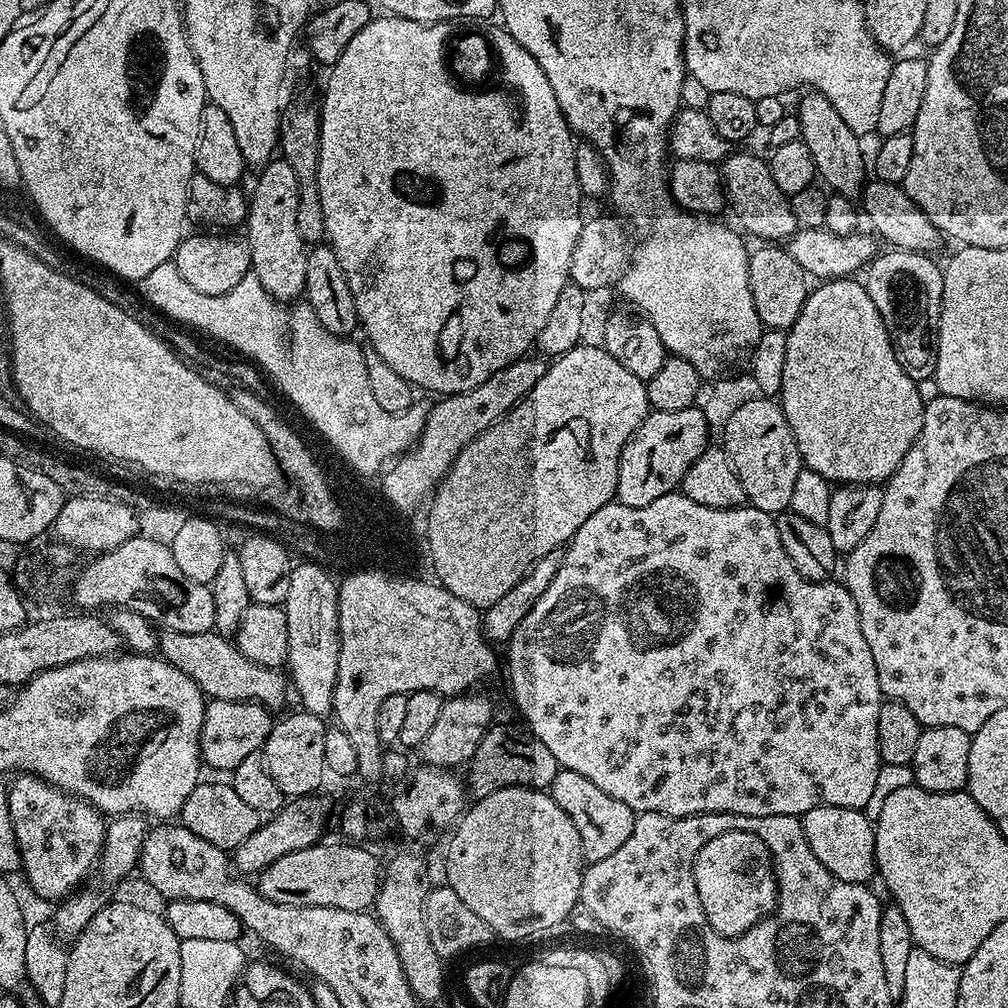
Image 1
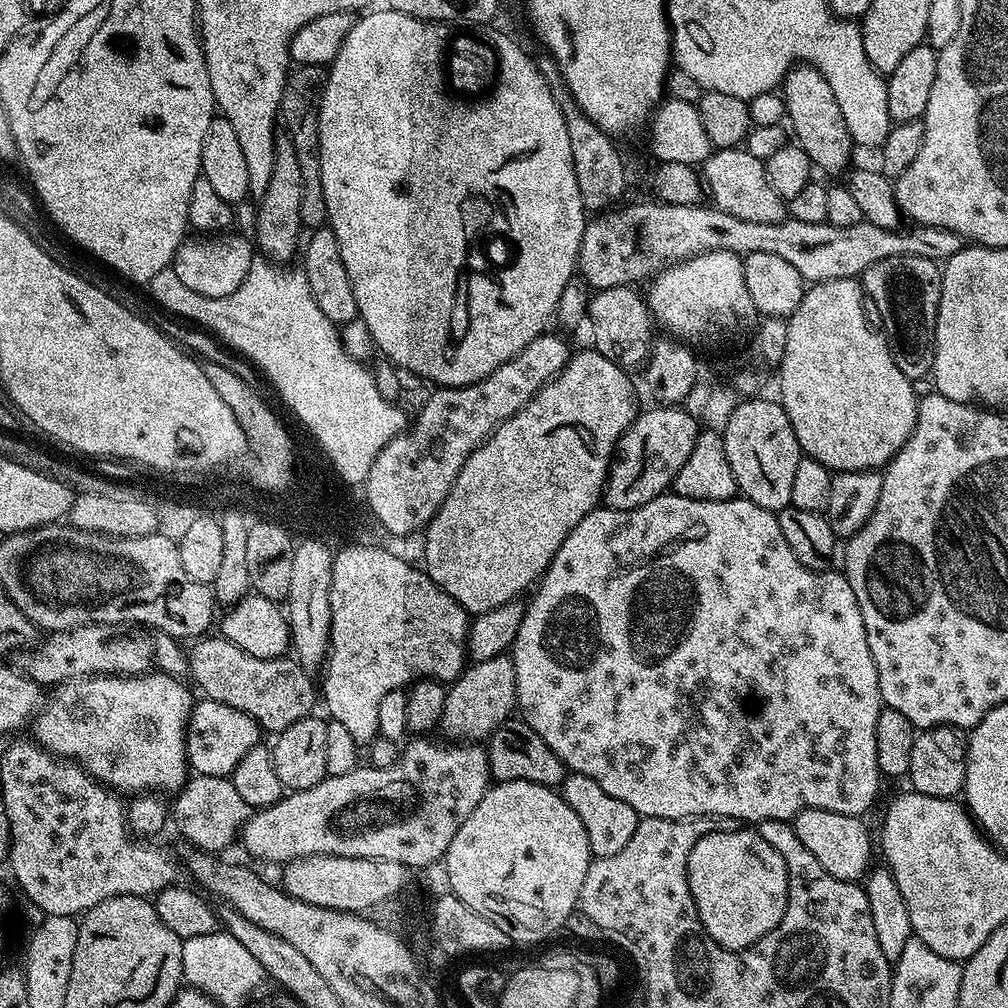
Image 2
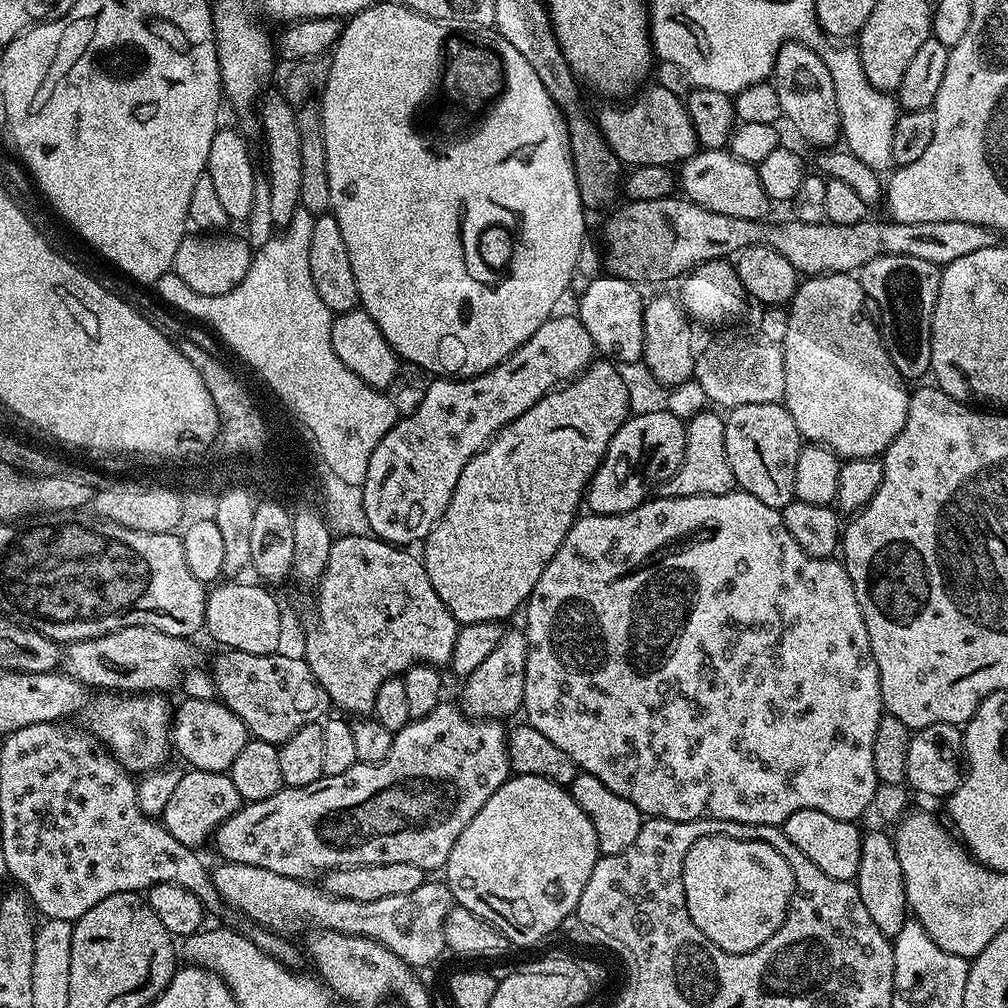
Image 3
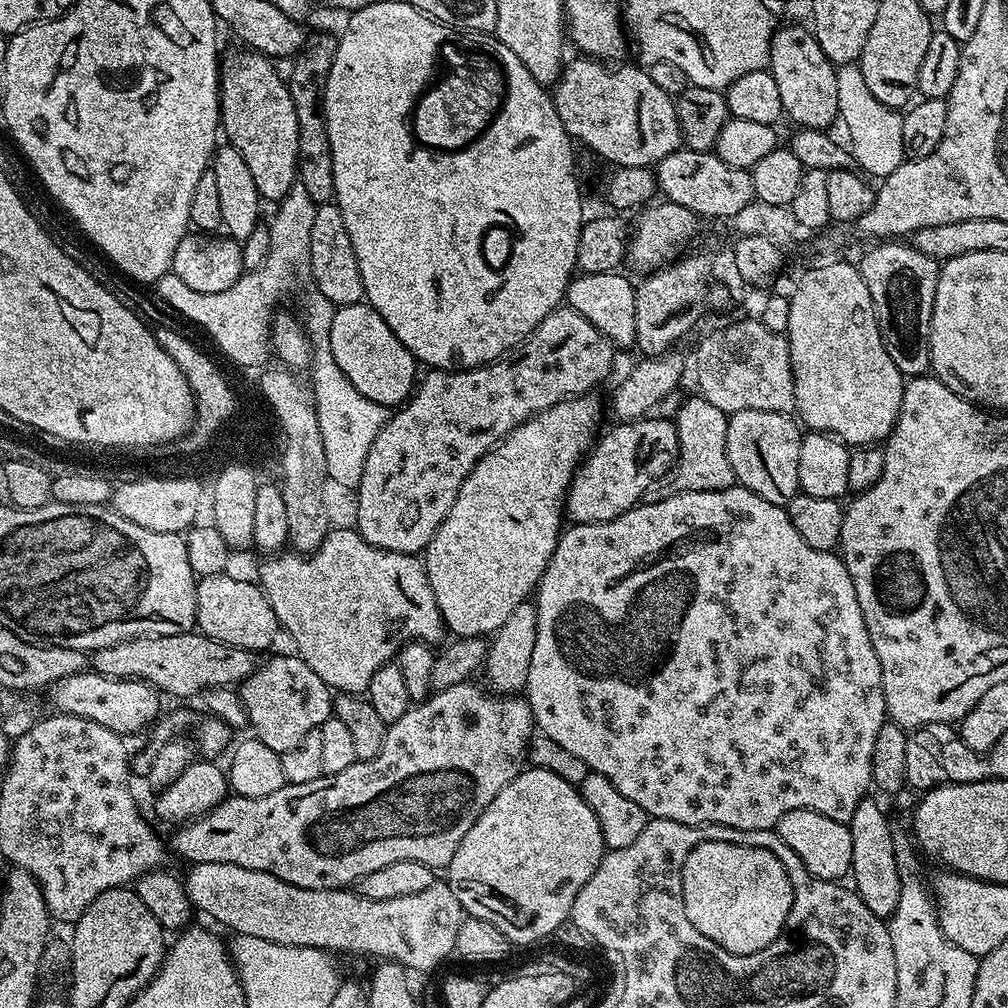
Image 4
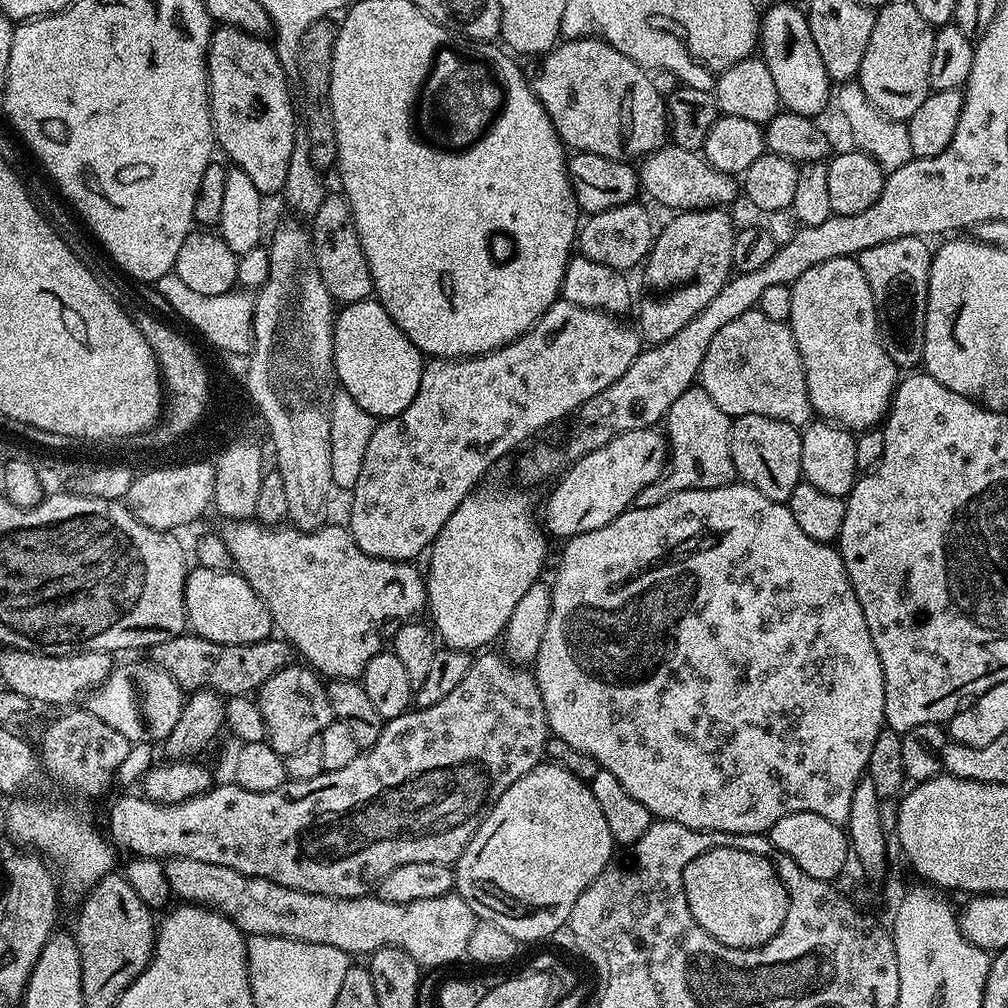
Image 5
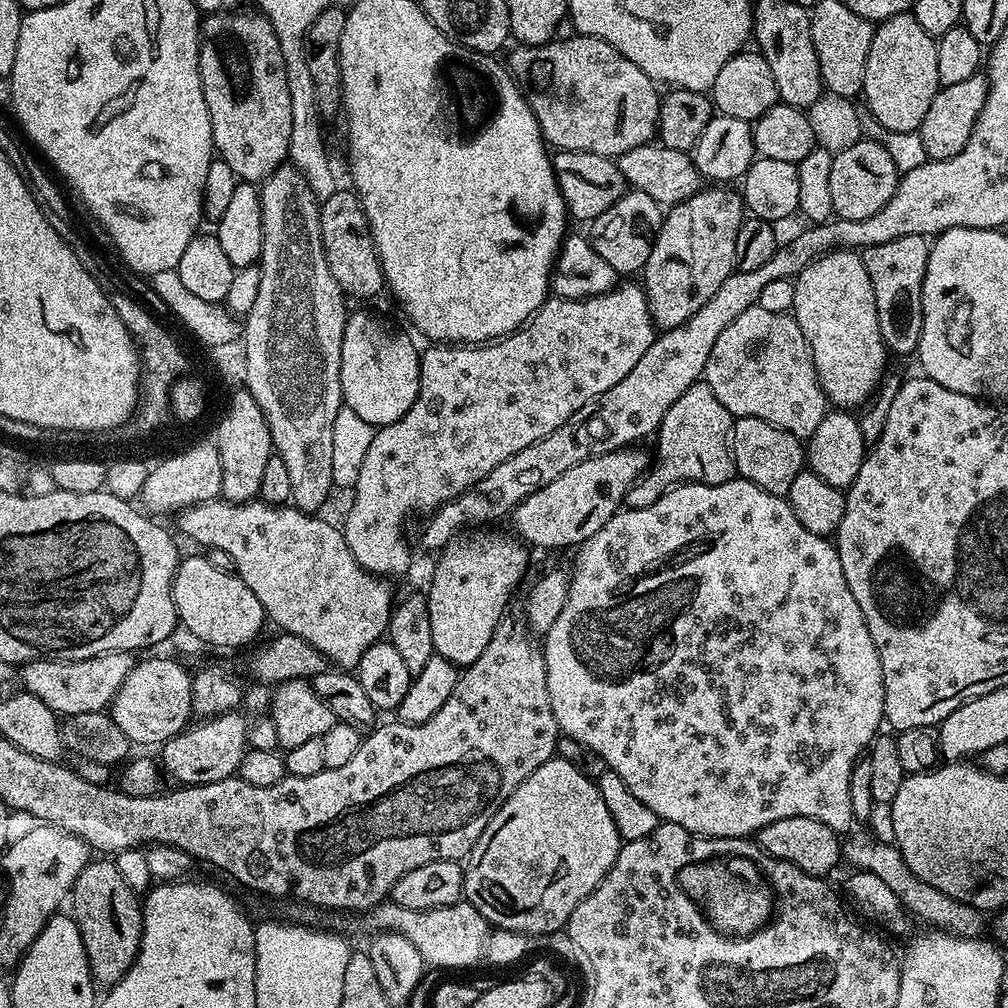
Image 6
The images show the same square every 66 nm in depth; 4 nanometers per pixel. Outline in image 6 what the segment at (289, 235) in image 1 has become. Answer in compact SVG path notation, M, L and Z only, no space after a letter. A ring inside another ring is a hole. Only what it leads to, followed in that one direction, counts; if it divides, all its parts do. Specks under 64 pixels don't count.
M259 10L214 12L203 17L200 25L200 77L210 110L212 142L219 159L225 160L241 181L259 185L288 160L290 146L290 90L286 86L286 50L274 34L274 26Z

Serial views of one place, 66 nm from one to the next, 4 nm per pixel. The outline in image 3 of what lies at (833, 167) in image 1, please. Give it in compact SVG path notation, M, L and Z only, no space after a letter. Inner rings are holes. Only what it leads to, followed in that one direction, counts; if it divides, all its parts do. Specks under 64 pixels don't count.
M799 40L783 44L776 55L774 83L786 120L796 127L796 132L802 139L817 144L815 147L820 150L835 145L841 139L842 121L834 78L830 78L826 62L822 62L822 58L814 49Z

